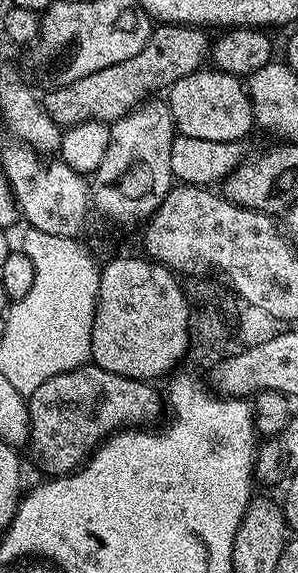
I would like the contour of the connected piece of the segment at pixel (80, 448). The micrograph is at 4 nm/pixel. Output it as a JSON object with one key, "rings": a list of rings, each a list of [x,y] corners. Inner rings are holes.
{"rings":[[[88,364],[86,366],[78,366],[73,368],[69,372],[61,372],[57,376],[49,376],[49,380],[45,380],[45,384],[41,384],[41,388],[37,388],[29,396],[27,404],[27,411],[29,412],[29,420],[31,421],[31,430],[27,433],[27,440],[25,443],[26,449],[31,449],[31,458],[35,461],[35,466],[39,470],[44,470],[44,475],[47,476],[62,476],[70,474],[82,467],[83,463],[99,449],[103,439],[110,438],[112,434],[118,434],[121,430],[128,428],[147,428],[152,424],[160,421],[159,413],[164,413],[165,410],[165,398],[162,393],[159,394],[154,390],[152,383],[147,380],[140,380],[138,378],[126,378],[125,376],[117,376],[113,372],[105,372],[105,368],[96,366],[94,364]]]}

